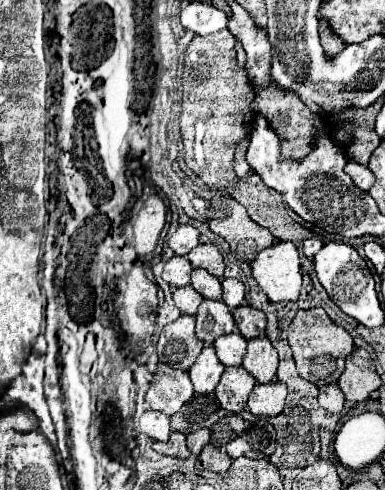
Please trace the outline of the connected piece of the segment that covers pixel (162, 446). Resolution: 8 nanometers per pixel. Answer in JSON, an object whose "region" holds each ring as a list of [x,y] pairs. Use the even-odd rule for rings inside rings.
{"region":[[[171,432],[171,438],[167,442],[153,442],[153,450],[159,454],[175,456],[175,458],[189,458],[189,450],[185,446],[185,434],[181,432]]]}

